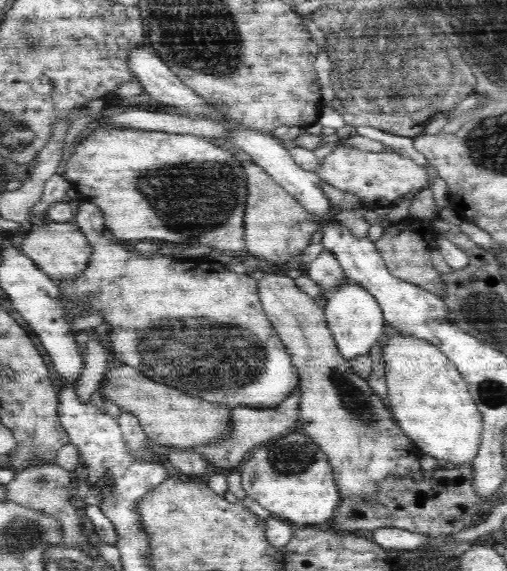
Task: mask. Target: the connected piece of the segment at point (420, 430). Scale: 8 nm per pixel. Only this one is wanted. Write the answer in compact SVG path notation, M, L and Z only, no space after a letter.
M414 335L395 336L387 340L383 364L388 408L419 452L460 467L471 463L482 444L483 418L471 398L467 383L442 350Z

